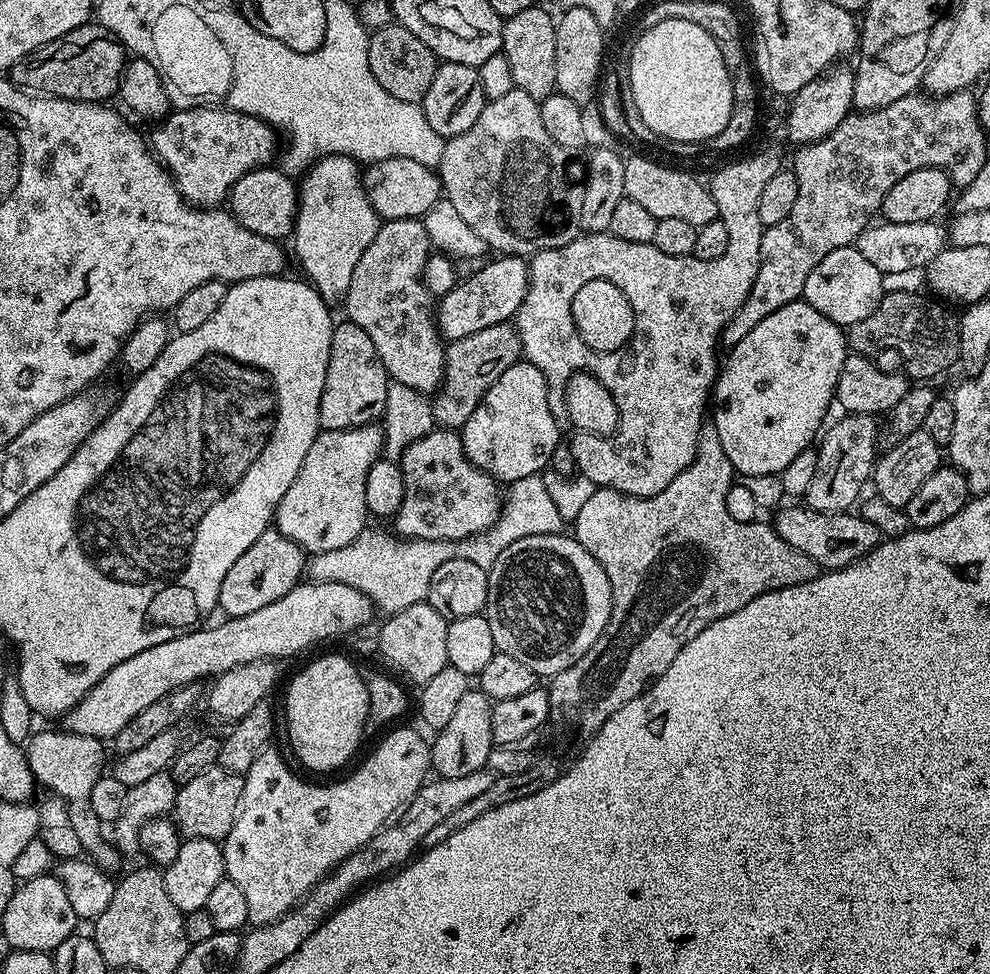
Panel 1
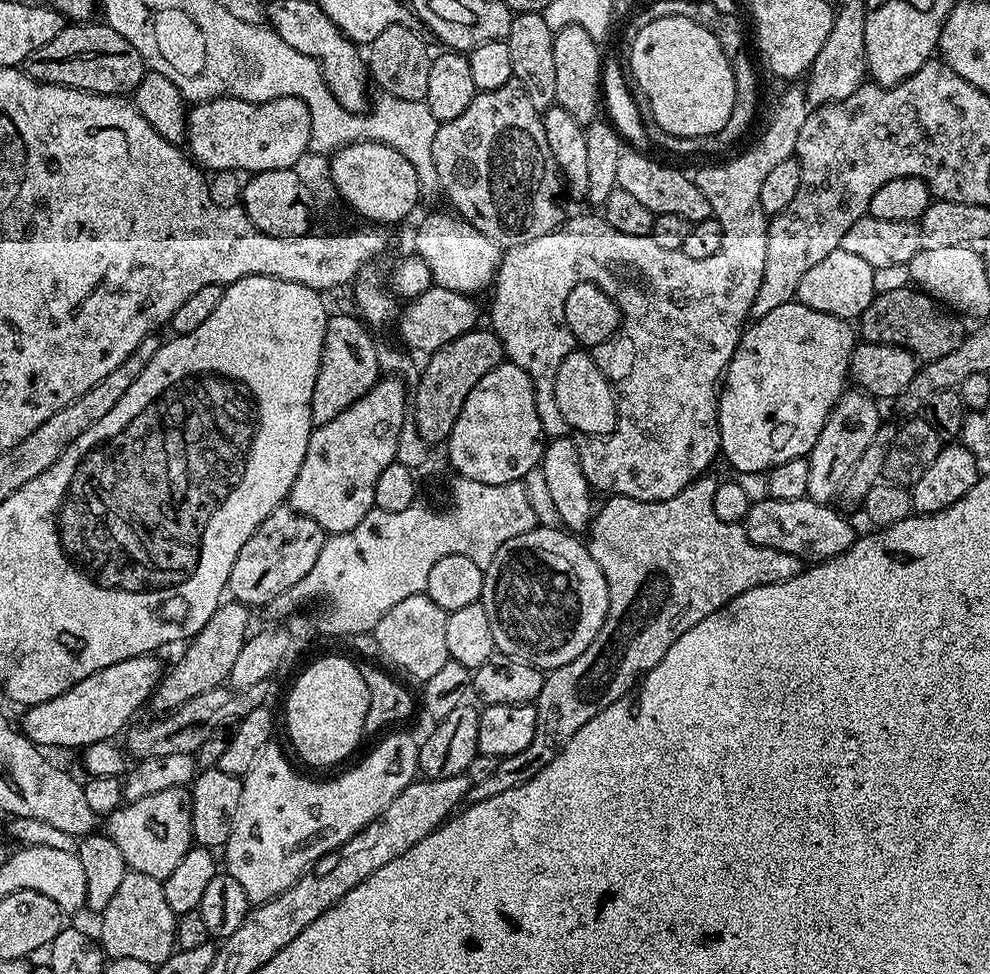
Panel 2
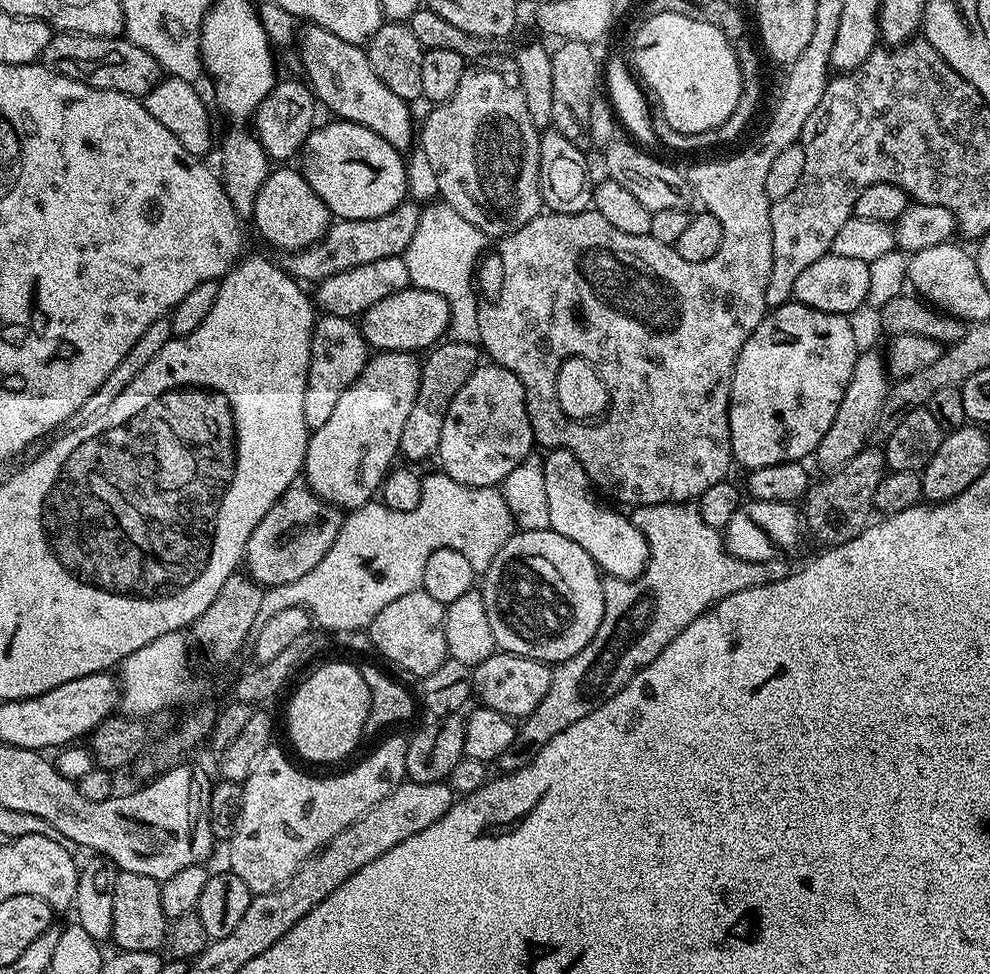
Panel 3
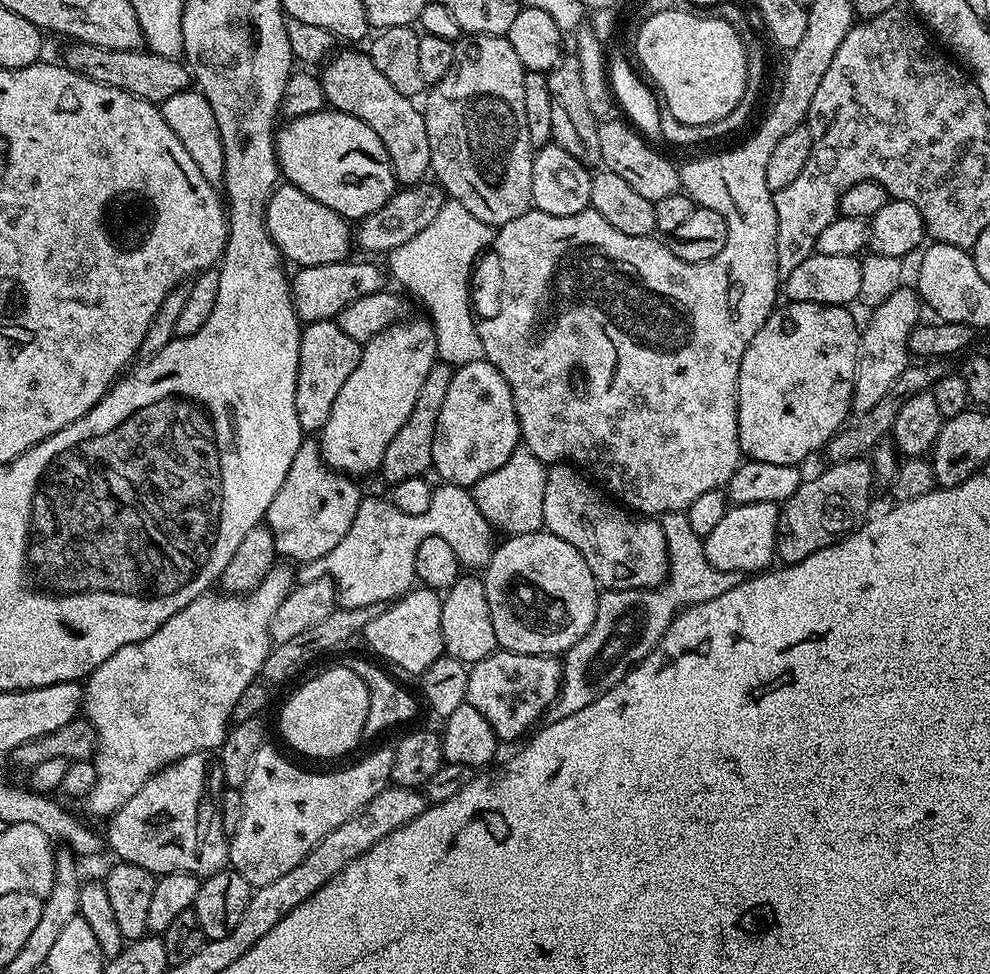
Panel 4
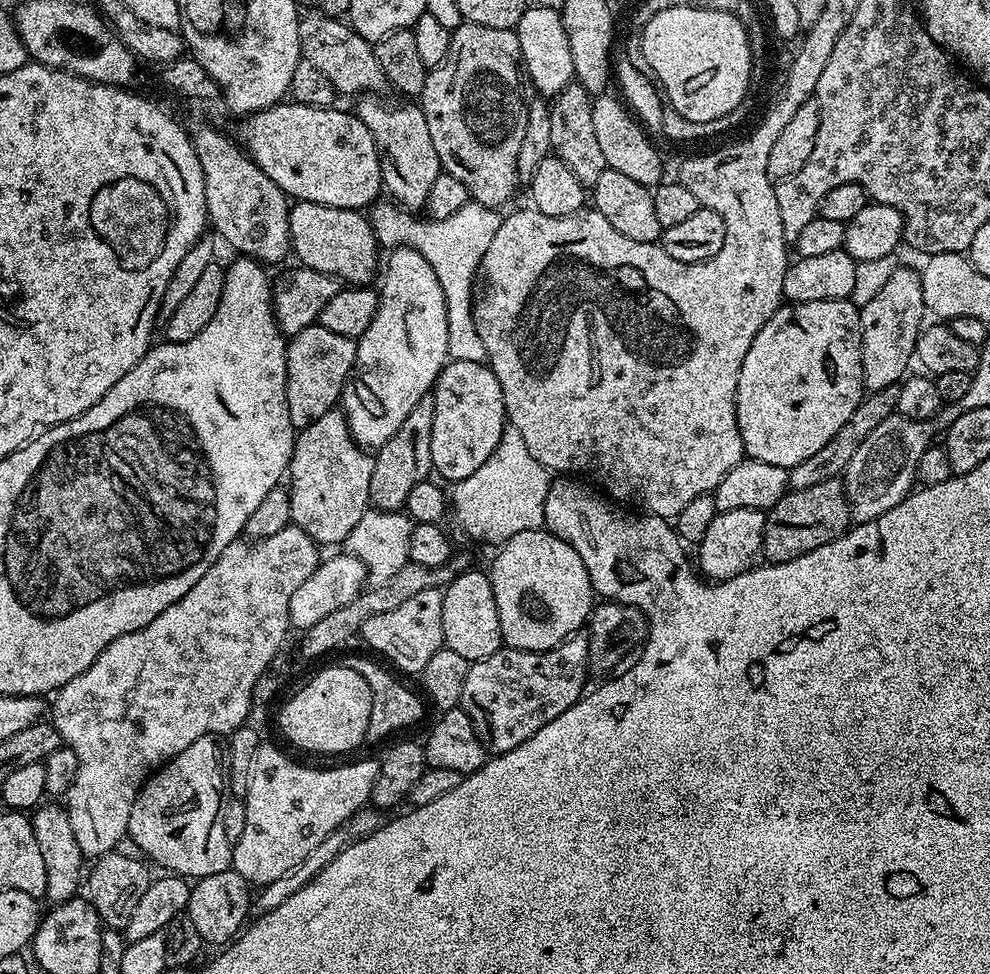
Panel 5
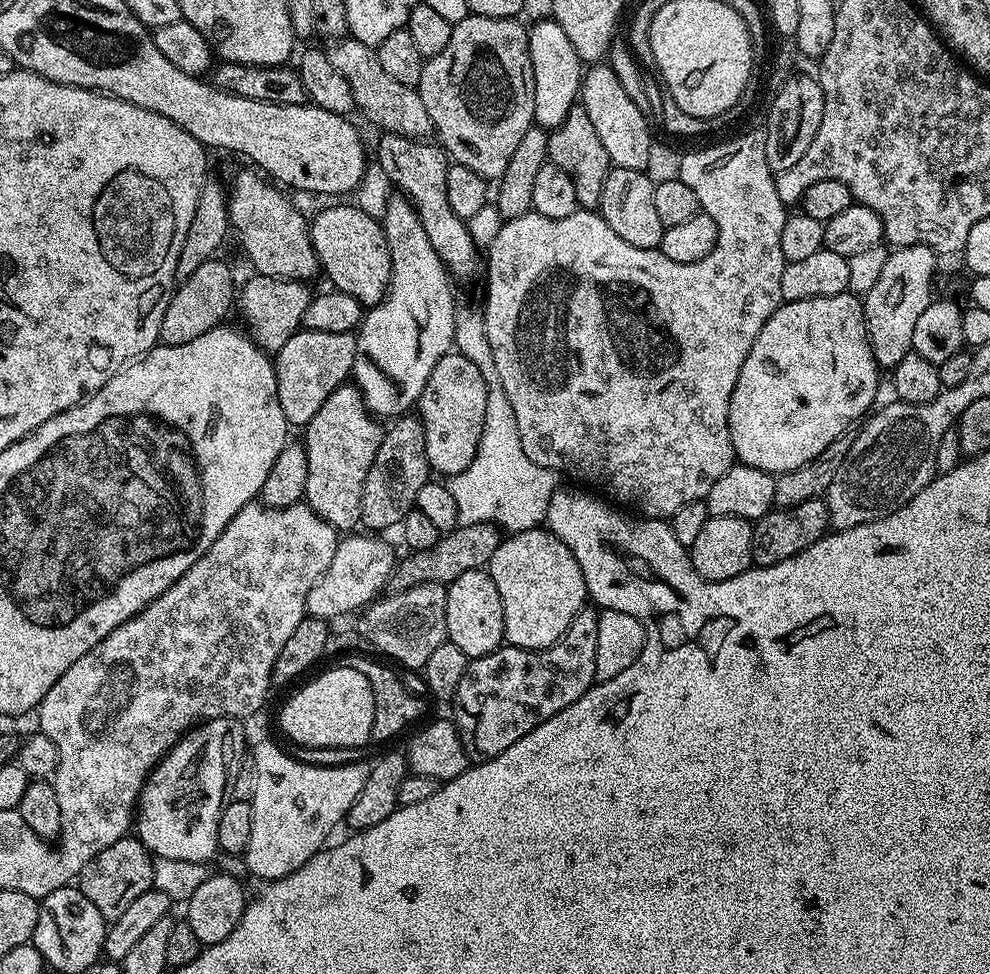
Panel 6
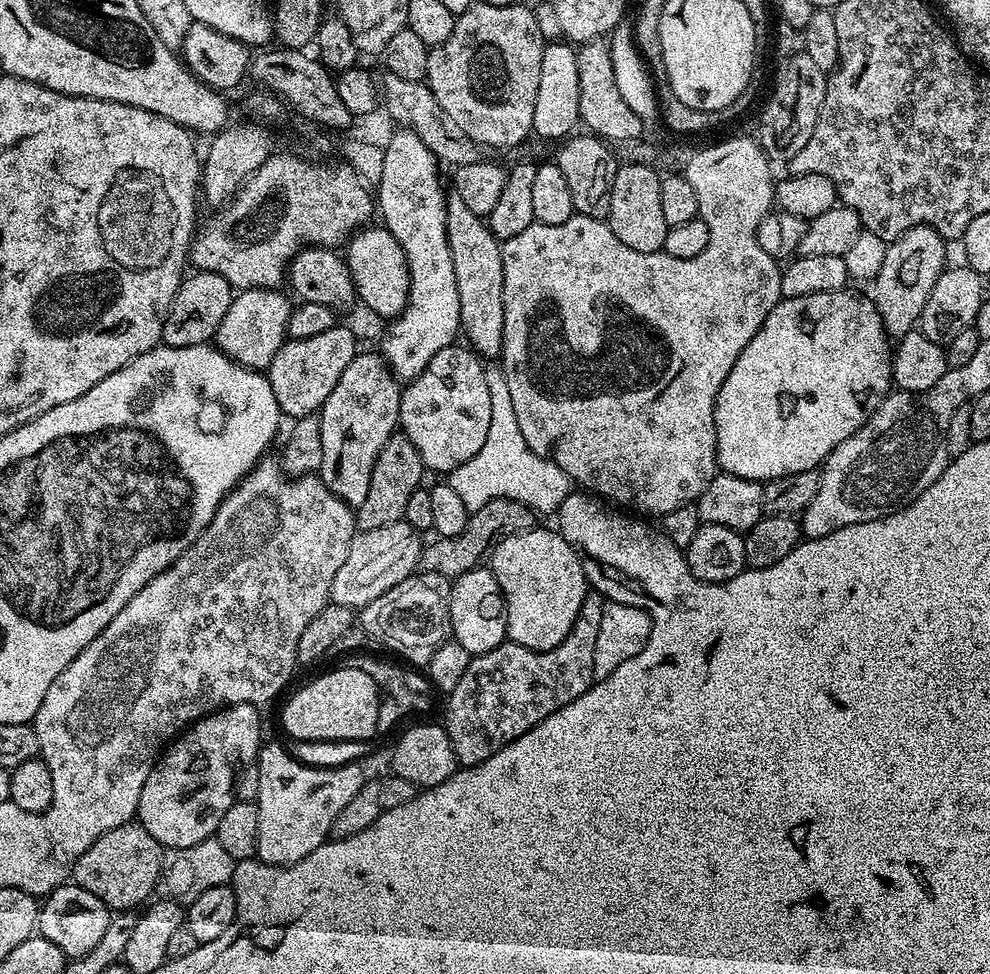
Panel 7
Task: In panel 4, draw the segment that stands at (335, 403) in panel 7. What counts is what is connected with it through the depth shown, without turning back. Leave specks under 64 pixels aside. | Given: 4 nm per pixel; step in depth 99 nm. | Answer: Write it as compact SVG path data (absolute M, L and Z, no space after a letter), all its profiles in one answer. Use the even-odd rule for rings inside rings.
M301 439L298 454L294 454L294 462L286 470L286 479L278 486L278 494L274 494L274 502L268 507L266 527L272 532L277 557L308 564L330 555L340 543L343 545L344 535L351 528L353 531L360 514L362 493L356 484L359 483L353 477L335 472L322 462L315 439Z

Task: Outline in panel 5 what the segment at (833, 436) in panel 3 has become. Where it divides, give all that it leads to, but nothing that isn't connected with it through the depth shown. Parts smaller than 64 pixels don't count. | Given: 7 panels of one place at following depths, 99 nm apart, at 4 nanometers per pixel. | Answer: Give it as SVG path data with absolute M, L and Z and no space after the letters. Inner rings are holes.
M896 267L886 286L882 286L882 290L860 308L862 374L868 392L881 392L883 388L899 385L909 371L908 363L913 363L916 343L926 324L920 275L916 268Z

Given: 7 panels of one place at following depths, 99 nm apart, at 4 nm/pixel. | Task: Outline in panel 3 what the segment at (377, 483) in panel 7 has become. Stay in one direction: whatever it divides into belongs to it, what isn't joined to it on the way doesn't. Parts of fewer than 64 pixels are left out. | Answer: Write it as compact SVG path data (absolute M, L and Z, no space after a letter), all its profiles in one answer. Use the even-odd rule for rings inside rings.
M454 339L435 345L423 357L420 365L418 394L414 398L414 406L410 409L406 423L402 426L399 450L401 457L405 456L408 460L424 460L427 456L435 457L439 453L442 426L446 423L446 410L450 410L450 402L454 402L454 394L462 390L466 378L474 374L481 360L482 352L477 345L458 342Z

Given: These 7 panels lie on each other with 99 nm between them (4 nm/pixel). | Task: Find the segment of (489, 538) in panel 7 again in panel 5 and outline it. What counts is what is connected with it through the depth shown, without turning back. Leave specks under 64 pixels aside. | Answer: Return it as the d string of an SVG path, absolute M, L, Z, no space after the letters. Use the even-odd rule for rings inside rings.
M460 554L453 555L448 564L443 564L437 568L427 568L409 562L390 578L388 584L383 584L377 588L368 586L364 591L358 593L354 602L346 602L346 606L338 606L338 610L333 610L331 614L326 614L322 622L314 622L314 626L303 629L300 640L300 652L308 660L316 660L319 656L324 656L327 652L335 650L339 644L347 642L351 636L355 637L360 631L360 627L366 622L366 618L374 618L374 614L387 614L390 610L395 610L402 602L407 602L414 598L414 594L422 594L422 590L431 588L443 589L452 580L454 573L459 574L469 567L468 560Z

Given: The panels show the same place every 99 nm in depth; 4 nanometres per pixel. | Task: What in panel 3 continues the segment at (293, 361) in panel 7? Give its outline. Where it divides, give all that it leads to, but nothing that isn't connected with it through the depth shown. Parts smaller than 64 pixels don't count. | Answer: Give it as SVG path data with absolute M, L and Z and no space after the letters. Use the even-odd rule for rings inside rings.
M321 315L312 328L310 342L310 366L306 374L306 394L302 401L302 414L306 418L306 426L314 430L324 425L334 411L338 398L362 374L362 370L370 359L368 343L360 333L360 325L355 319L347 316Z

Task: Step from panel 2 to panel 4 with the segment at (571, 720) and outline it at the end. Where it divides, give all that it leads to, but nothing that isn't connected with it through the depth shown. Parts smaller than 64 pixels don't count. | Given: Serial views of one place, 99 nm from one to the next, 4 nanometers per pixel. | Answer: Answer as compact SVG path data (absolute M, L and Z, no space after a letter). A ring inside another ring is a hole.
M666 512L659 517L662 526L662 534L666 538L668 547L668 581L657 583L655 588L631 588L630 590L604 590L596 597L596 617L590 626L590 630L577 642L573 648L568 649L563 657L564 677L560 680L560 695L551 706L550 716L552 720L561 720L578 710L582 706L590 706L606 690L610 690L619 680L624 679L632 668L635 668L641 660L645 660L658 646L658 642L666 634L666 630L674 622L679 612L691 606L710 602L710 598L718 598L726 594L726 590L734 590L738 586L742 576L738 572L719 572L704 553L704 541L701 536L690 530L690 522L684 512Z

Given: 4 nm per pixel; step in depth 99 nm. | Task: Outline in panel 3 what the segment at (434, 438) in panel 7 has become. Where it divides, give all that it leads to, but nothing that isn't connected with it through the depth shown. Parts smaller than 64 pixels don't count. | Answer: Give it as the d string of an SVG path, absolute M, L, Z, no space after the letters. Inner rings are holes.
M481 363L454 394L438 453L439 467L454 482L475 488L503 485L506 474L534 452L532 427L526 410L526 390L510 370L500 364Z

